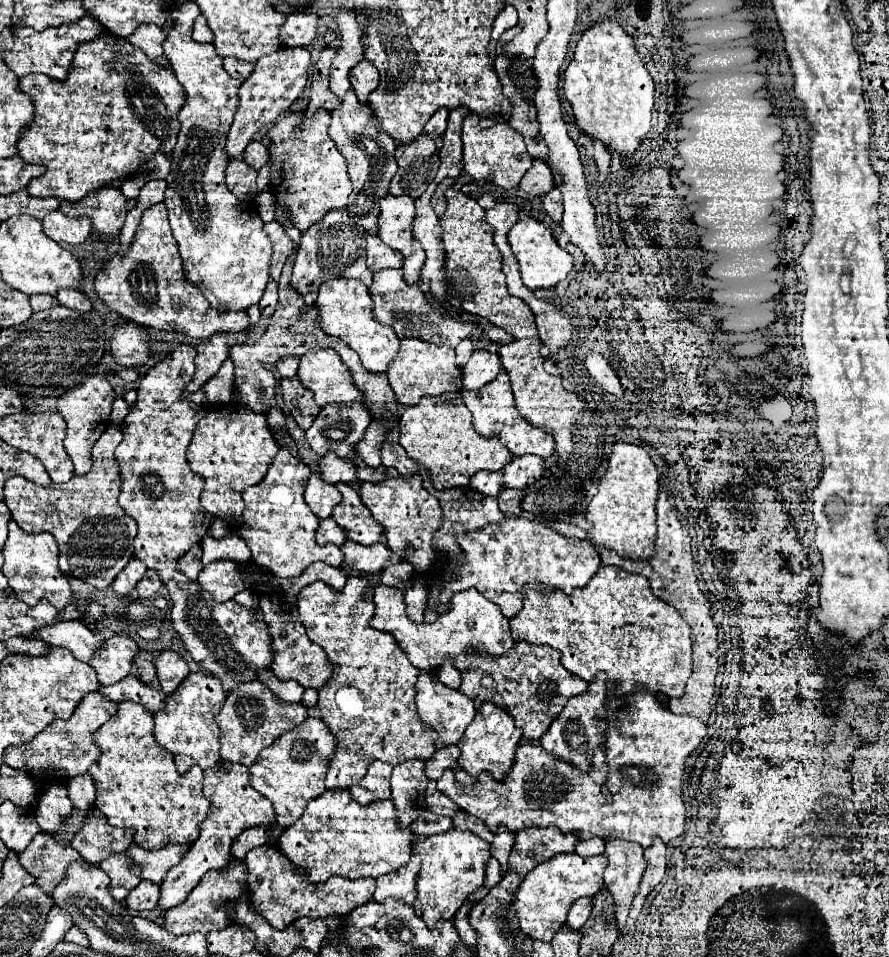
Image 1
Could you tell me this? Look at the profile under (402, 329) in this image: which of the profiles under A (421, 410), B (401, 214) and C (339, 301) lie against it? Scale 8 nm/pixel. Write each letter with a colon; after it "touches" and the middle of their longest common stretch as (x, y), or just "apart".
A: apart
B: touches (405, 280)
C: touches (378, 319)

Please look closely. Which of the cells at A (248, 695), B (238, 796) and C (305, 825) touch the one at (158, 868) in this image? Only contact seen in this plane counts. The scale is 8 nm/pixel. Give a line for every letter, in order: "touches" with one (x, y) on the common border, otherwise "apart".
A: apart
B: touches (176, 864)
C: apart

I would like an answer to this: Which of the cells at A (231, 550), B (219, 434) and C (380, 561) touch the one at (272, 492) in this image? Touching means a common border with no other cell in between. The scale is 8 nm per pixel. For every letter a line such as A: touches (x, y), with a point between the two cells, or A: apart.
A: touches (245, 543)
B: touches (254, 485)
C: touches (342, 556)

